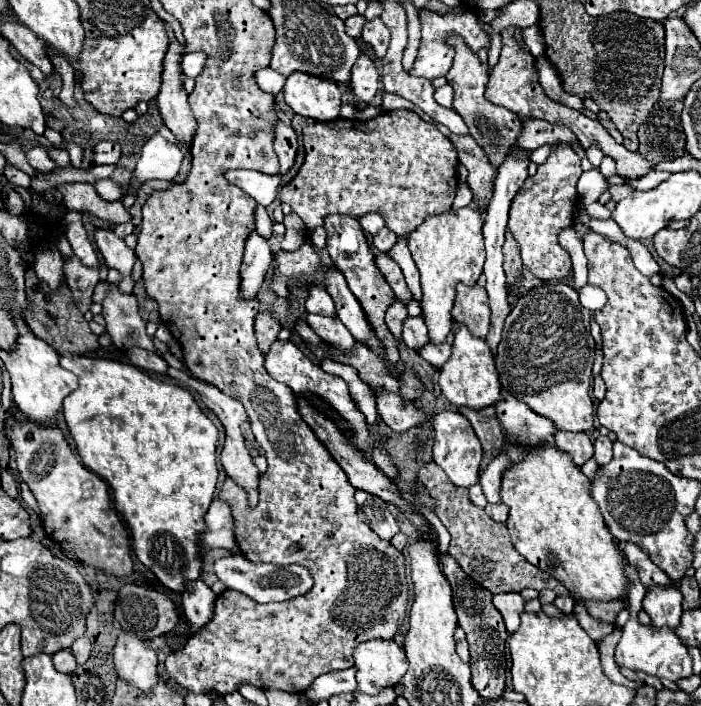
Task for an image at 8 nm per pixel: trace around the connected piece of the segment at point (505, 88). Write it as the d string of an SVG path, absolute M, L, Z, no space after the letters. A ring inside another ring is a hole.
M505 28L501 32L501 40L503 40L503 48L501 48L501 56L499 56L499 62L495 68L491 68L491 74L489 74L489 82L487 82L487 88L485 88L485 98L497 106L505 106L509 108L511 112L515 112L519 118L539 118L539 120L547 120L551 124L559 124L559 126L567 126L577 138L579 138L579 144L587 150L591 146L597 146L605 156L611 156L615 162L617 162L617 176L621 176L623 180L635 180L635 178L641 178L645 176L647 172L651 172L655 168L653 162L645 160L639 152L629 152L623 144L617 144L609 132L597 122L597 120L591 120L587 116L583 116L579 110L573 110L573 108L567 108L567 106L561 106L559 102L553 102L549 100L545 94L543 94L543 88L539 86L537 82L537 72L533 68L533 56L529 52L525 52L517 40L515 40L515 34L513 34L513 28Z

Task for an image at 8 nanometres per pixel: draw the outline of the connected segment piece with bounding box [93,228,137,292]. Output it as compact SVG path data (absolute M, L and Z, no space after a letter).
M97 228L95 234L93 234L93 240L95 240L97 250L103 254L105 264L117 268L123 274L123 280L121 280L119 288L123 292L131 292L133 290L133 284L135 284L131 280L131 268L133 268L133 264L137 260L135 250L131 250L123 242L123 238L115 236L115 232L111 228Z

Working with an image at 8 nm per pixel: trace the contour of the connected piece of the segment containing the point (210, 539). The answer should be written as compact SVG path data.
M213 498L205 514L205 522L209 526L209 532L203 534L205 550L227 548L229 552L239 552L239 546L233 538L233 516L227 502L223 502L221 498Z

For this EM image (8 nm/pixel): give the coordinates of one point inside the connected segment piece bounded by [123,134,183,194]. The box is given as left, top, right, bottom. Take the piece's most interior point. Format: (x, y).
(160, 160)

